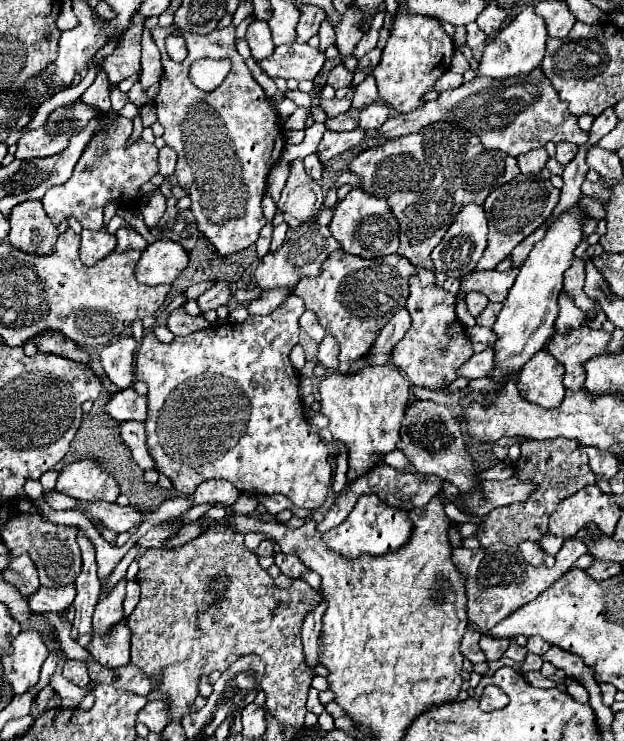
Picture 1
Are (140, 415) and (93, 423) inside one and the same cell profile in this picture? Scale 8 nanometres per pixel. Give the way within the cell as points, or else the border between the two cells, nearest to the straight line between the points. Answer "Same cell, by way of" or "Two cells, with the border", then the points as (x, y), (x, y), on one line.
Two cells, with the border (119, 422), (117, 422), (117, 419), (114, 419), (108, 412), (104, 411), (104, 406), (109, 402), (110, 397), (118, 393), (120, 390)

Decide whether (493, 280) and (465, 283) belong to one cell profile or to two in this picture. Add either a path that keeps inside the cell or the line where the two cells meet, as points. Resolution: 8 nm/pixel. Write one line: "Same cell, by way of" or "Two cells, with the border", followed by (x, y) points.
Same cell, by way of (481, 285)

